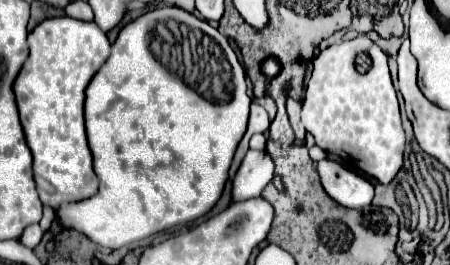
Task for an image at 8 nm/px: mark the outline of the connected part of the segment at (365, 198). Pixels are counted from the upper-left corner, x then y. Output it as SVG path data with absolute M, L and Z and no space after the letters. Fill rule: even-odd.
M344 166L330 170L320 168L318 176L326 194L344 208L360 210L364 206L370 206L370 200L374 198L374 186L366 178L352 170L346 170Z

